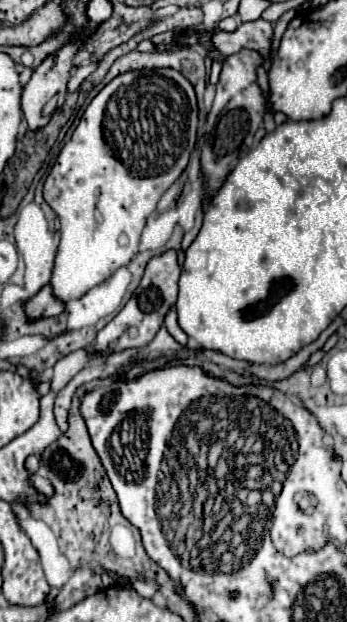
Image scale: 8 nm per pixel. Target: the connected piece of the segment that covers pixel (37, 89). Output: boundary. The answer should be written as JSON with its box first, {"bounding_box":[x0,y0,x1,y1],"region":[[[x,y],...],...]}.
{"bounding_box":[21,43,81,131],"region":[[[71,43],[51,55],[51,59],[45,59],[31,75],[29,83],[23,87],[21,95],[21,109],[23,117],[29,125],[29,131],[41,129],[49,119],[41,115],[41,109],[49,99],[59,95],[59,105],[63,105],[65,87],[69,81],[69,73],[73,67],[73,59],[79,51],[81,43]]]}

